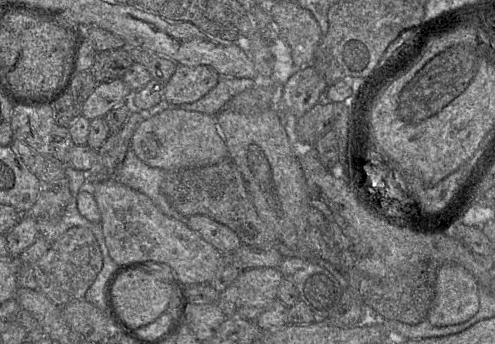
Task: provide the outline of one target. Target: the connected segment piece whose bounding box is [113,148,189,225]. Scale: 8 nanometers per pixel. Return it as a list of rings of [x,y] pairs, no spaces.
[[[129,148],[125,158],[113,177],[120,183],[129,186],[145,195],[168,217],[188,225],[188,217],[176,211],[161,192],[161,182],[166,171],[148,166]]]

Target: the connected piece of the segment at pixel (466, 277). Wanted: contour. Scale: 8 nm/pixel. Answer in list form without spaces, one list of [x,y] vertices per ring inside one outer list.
[[[444,263],[437,271],[434,298],[427,314],[436,327],[461,324],[479,309],[478,282],[463,266]]]

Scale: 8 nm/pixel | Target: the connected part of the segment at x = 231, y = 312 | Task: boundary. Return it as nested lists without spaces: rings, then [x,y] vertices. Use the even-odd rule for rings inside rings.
[[[277,268],[246,269],[220,292],[218,307],[226,318],[255,321],[277,299],[282,279],[283,275]]]

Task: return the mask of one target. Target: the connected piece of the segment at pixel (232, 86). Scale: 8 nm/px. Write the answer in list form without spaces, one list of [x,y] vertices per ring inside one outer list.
[[[220,77],[217,85],[205,96],[193,103],[180,104],[175,108],[215,116],[234,96],[251,89],[256,84],[257,79],[253,78]]]

